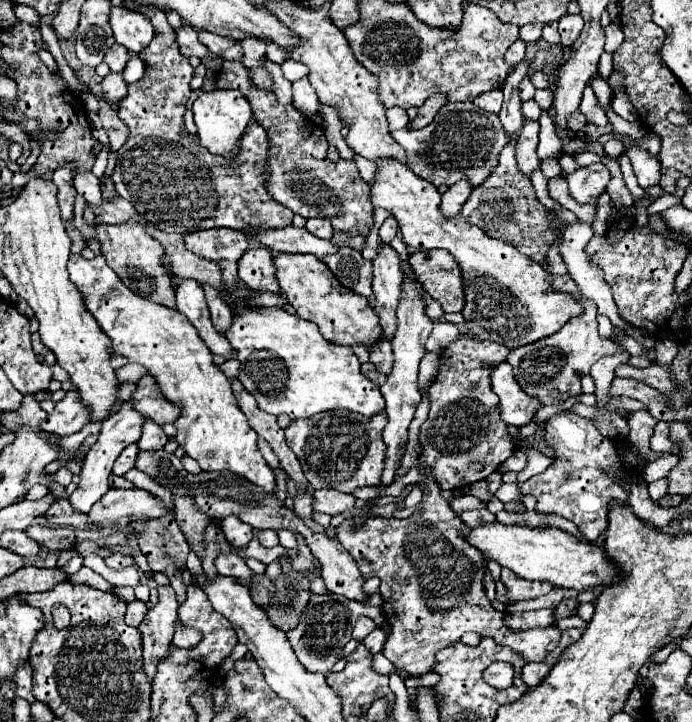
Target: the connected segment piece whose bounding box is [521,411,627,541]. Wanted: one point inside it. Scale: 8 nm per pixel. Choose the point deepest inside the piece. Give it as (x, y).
(576, 487)

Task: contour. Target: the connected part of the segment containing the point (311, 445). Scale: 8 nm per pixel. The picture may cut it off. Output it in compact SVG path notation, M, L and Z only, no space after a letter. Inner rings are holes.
M325 411L325 415L313 415L309 419L293 419L285 429L285 437L293 453L297 455L307 481L315 489L333 487L343 493L351 493L357 487L379 485L385 465L385 443L381 431L387 423L385 411L365 419L353 411Z

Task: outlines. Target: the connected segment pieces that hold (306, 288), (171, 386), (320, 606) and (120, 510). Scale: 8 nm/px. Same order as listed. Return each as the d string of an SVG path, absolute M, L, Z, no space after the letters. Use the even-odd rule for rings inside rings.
M281 253L275 257L275 267L277 267L279 285L281 285L287 301L295 307L295 311L301 319L315 323L327 341L331 341L335 345L347 345L347 347L351 347L355 343L369 347L385 337L383 327L379 325L377 313L373 311L369 301L365 297L345 289L341 283L337 283L333 273L329 271L329 267L323 261L319 261L317 257Z
M71 255L67 271L69 279L83 295L87 311L93 313L103 333L113 341L113 351L127 357L129 363L145 365L155 377L161 393L171 403L183 407L181 417L175 421L175 441L185 449L185 455L193 457L203 471L227 469L271 493L275 487L275 473L257 449L257 433L249 427L245 415L241 415L229 379L213 363L213 353L185 315L135 295L107 267L103 257L87 261L81 255Z
M311 595L301 623L289 633L289 641L303 667L311 673L331 673L331 667L339 659L339 649L343 649L351 639L351 631L357 619L361 615L369 615L369 611L371 609L367 609L363 603L345 599L341 595Z
M109 489L89 511L95 525L115 523L121 517L159 519L171 511L159 497L143 489Z

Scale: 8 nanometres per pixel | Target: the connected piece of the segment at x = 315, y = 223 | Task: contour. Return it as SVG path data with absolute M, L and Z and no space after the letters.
M307 219L307 225L305 225L313 235L317 235L319 239L331 239L331 235L333 235L333 227L331 227L331 223L329 221L325 221L325 219Z

